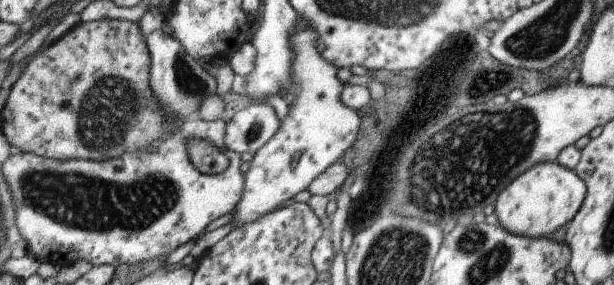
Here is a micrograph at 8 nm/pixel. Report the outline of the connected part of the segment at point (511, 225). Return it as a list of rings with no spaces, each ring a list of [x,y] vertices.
[[[556,161],[544,162],[531,167],[507,185],[497,197],[494,212],[503,229],[510,233],[547,238],[554,236],[574,219],[586,194],[587,185],[575,170],[566,169]]]

